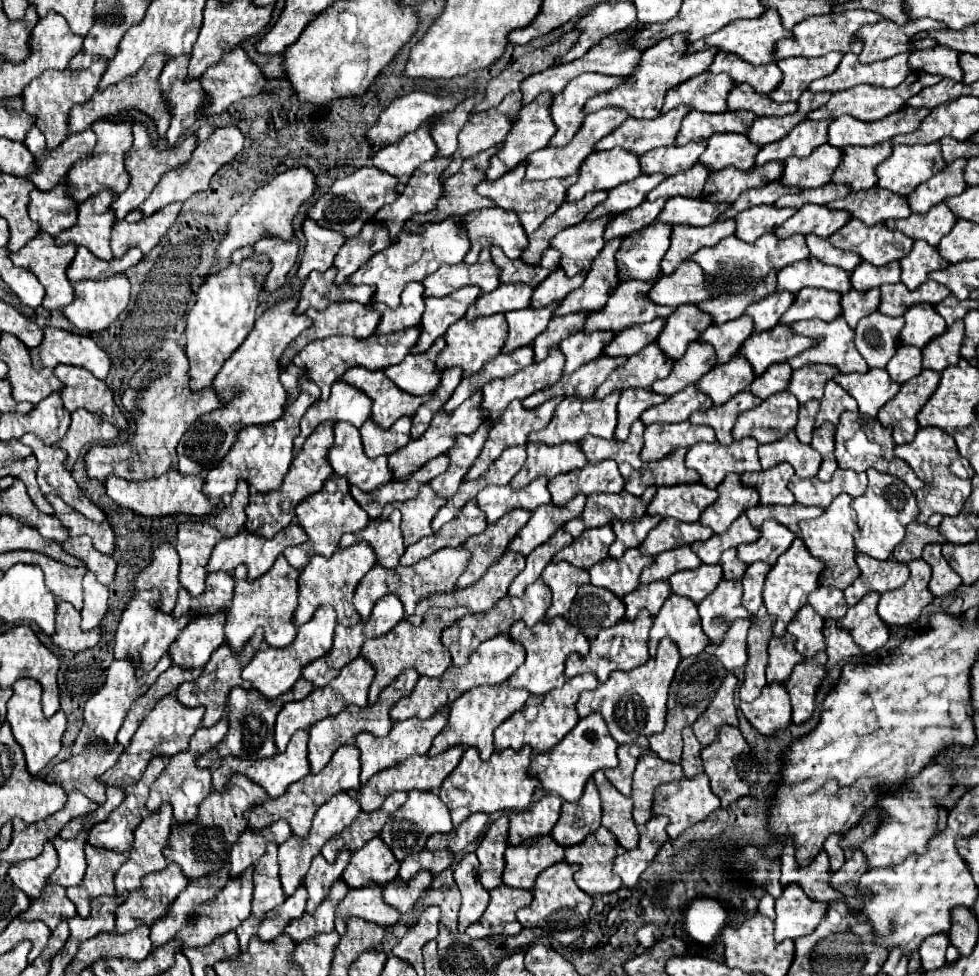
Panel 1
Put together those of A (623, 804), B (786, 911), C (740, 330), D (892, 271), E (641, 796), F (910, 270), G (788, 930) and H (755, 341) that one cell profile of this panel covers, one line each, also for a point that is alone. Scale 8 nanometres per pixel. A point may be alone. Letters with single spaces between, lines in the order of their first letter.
A
B G
C
D
E
F
H

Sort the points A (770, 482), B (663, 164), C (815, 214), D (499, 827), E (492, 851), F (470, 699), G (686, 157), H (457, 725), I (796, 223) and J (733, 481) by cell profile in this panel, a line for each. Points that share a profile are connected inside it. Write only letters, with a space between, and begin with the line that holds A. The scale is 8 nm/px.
A
B G
C I
D E
F H
J

